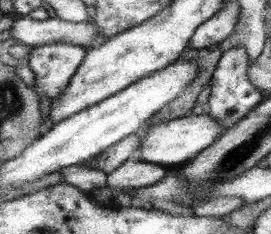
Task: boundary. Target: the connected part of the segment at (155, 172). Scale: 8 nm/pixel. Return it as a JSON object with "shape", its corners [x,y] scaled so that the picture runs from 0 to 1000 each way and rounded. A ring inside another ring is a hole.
{"shape":[[[509,679],[461,688],[435,722],[395,748],[395,791],[421,808],[424,825],[421,872],[487,885],[487,842],[469,816],[480,803],[568,791],[568,778],[594,774],[620,722],[605,709],[520,692]]]}

